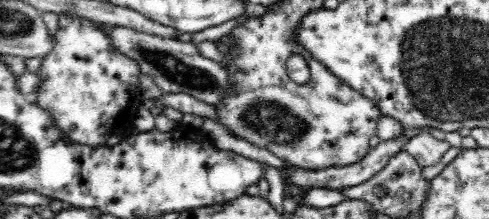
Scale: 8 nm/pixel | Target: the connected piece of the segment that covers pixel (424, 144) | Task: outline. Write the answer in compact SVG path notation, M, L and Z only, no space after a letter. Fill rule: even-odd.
M422 133L406 141L402 148L404 152L414 157L422 168L437 165L450 149L446 141L439 141L428 133Z

